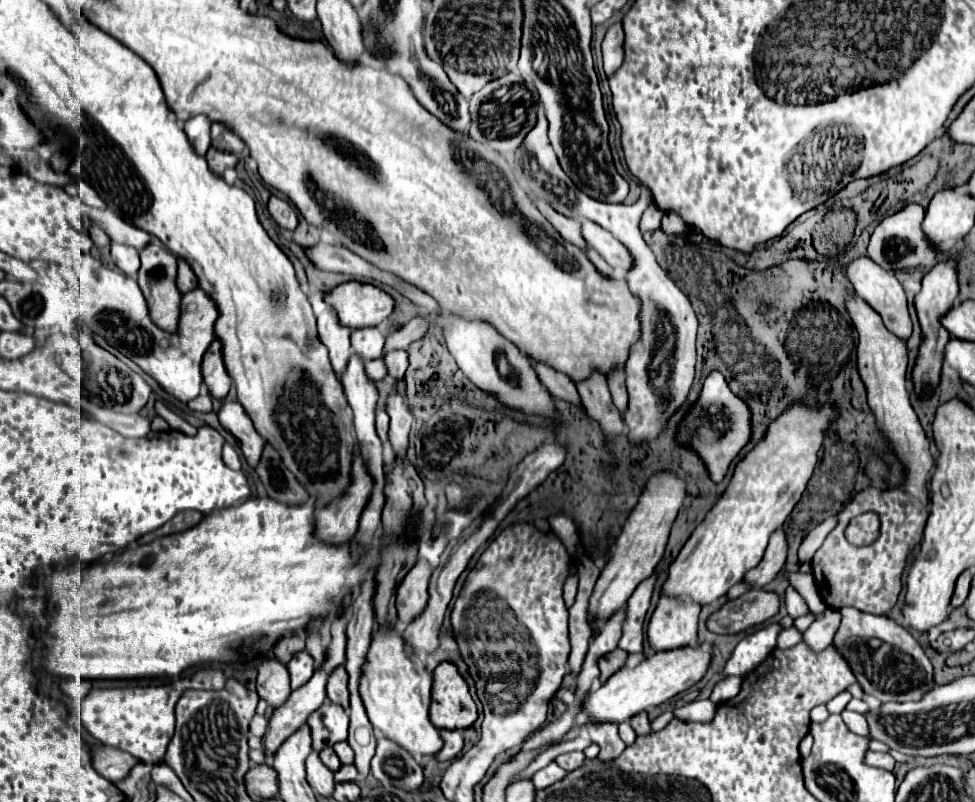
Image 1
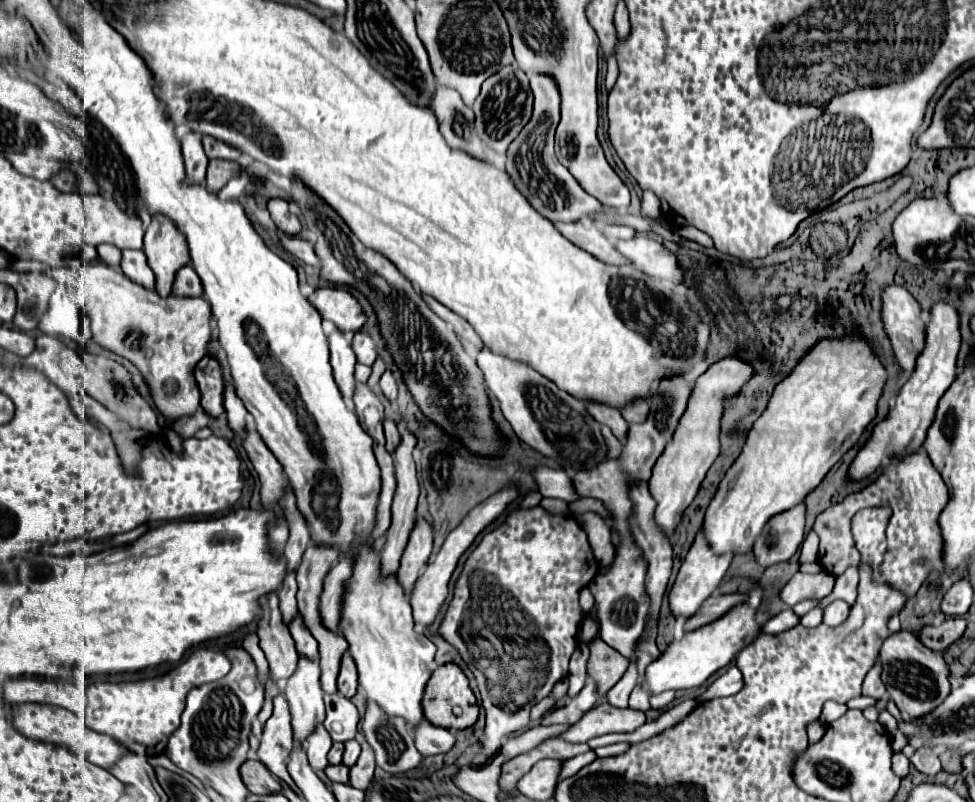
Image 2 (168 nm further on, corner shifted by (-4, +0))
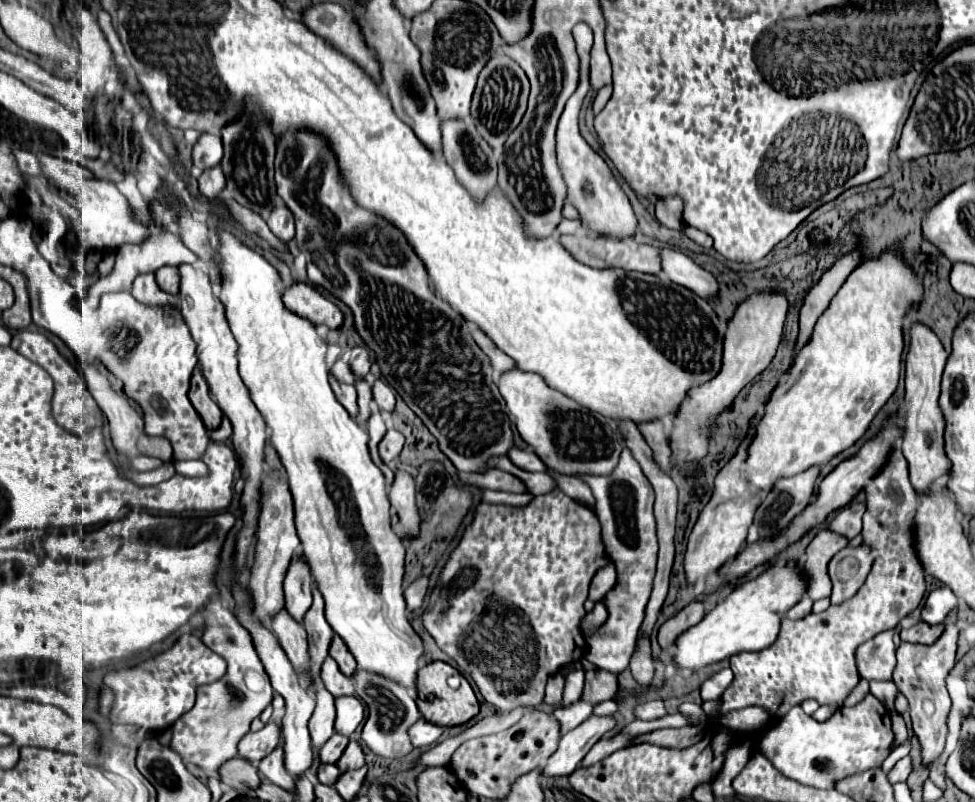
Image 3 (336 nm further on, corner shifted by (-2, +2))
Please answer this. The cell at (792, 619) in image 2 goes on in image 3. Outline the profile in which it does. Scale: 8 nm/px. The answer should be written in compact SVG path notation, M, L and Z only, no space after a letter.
M805 596L799 604L795 604L795 606L787 612L787 616L789 616L789 618L805 618L805 616L811 612L811 606L813 606L813 600L811 600L809 596Z

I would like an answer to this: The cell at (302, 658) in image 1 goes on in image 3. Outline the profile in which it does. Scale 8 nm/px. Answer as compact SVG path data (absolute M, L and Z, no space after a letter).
M295 552L291 558L289 570L283 582L283 590L285 590L285 608L297 622L301 622L301 618L305 616L305 612L313 602L311 598L313 578L301 552Z

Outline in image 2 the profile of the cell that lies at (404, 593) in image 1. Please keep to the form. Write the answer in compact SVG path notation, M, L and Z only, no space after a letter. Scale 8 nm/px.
M417 518L417 524L411 532L411 540L401 558L401 568L397 572L397 580L407 596L411 596L411 590L421 570L425 570L425 566L429 564L431 550L433 550L433 530L423 518Z

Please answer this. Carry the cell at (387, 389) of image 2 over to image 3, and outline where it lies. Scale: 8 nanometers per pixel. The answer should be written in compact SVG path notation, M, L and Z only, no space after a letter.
M375 380L371 392L373 392L373 400L375 400L375 404L377 404L377 408L381 412L393 412L393 408L395 408L395 396L393 396L391 386L387 386L381 380Z

